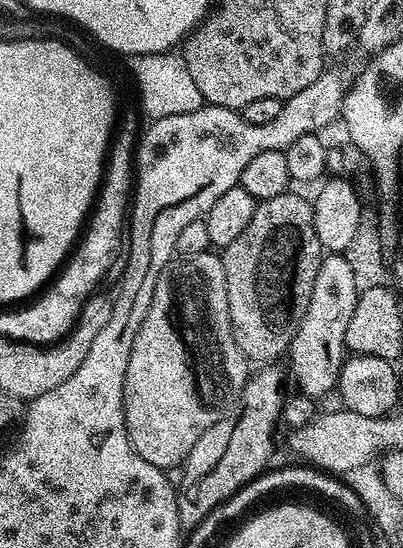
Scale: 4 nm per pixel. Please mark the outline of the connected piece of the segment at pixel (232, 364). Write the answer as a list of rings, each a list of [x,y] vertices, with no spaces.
[[[201,252],[174,258],[162,272],[158,272],[151,310],[147,310],[147,318],[143,318],[139,334],[135,334],[131,358],[127,358],[127,374],[123,382],[127,434],[139,458],[147,458],[151,466],[162,470],[184,465],[187,454],[191,454],[191,446],[199,442],[211,425],[225,419],[234,403],[234,394],[241,393],[251,375],[250,361],[246,360],[243,350],[239,350],[231,330],[227,296],[209,294],[209,282],[197,262],[199,258]]]

